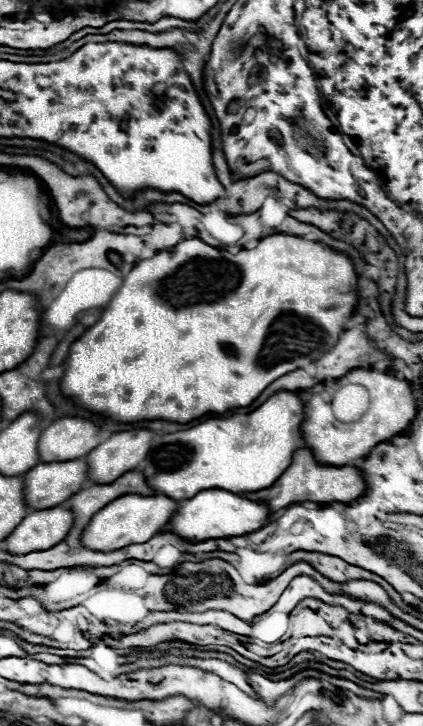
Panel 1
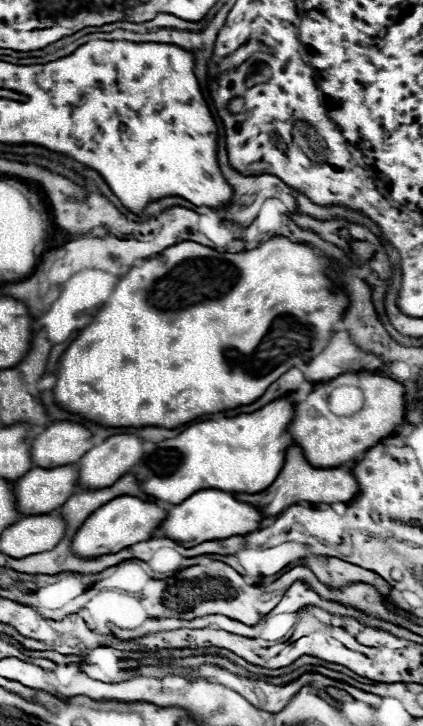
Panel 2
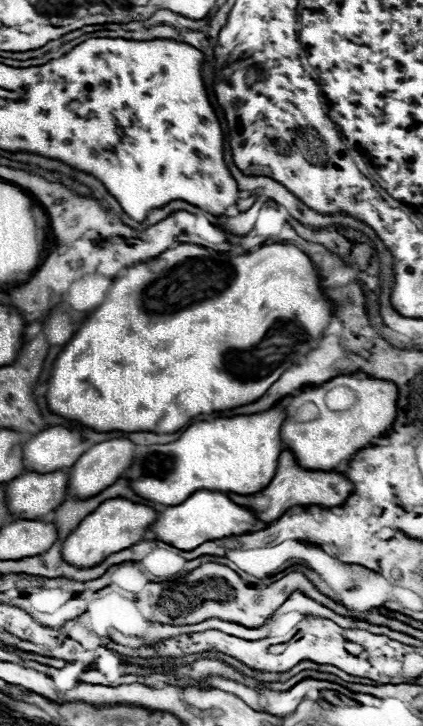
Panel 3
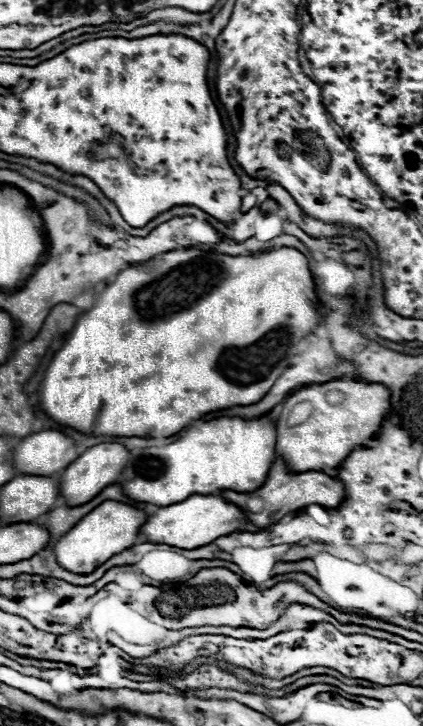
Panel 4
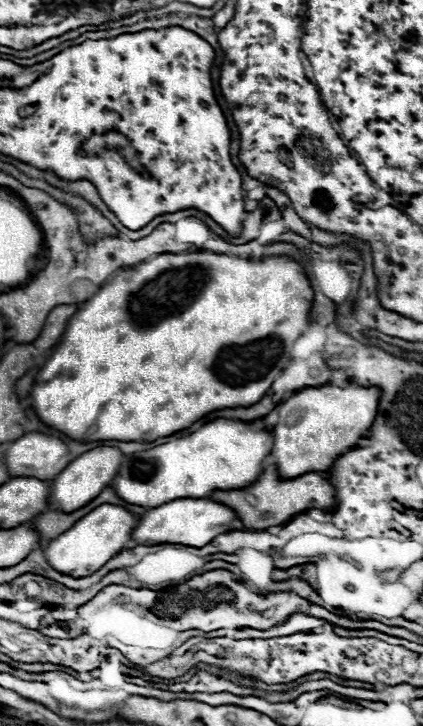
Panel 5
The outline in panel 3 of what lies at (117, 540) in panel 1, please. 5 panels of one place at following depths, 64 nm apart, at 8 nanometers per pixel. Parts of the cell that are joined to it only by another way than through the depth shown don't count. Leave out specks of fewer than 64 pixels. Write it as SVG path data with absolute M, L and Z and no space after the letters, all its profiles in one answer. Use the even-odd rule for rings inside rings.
M116 498L116 500L106 500L96 508L96 512L88 514L78 528L68 536L64 542L64 560L70 564L76 564L80 568L88 568L92 564L100 564L104 556L116 554L124 548L130 548L132 544L144 540L144 534L150 524L154 524L158 518L158 512L154 508L148 508L144 504L126 500L126 498Z

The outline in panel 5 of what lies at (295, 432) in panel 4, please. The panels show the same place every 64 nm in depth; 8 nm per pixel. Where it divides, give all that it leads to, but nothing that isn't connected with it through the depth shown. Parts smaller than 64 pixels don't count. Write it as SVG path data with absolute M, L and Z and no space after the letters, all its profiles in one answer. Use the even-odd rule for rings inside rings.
M358 384L346 386L316 386L302 388L294 396L290 396L280 408L280 420L274 426L274 446L272 458L278 466L282 478L296 478L304 472L324 472L328 470L342 454L352 450L360 438L372 428L380 404L378 388L364 388ZM294 408L304 408L302 420L288 426L286 418Z

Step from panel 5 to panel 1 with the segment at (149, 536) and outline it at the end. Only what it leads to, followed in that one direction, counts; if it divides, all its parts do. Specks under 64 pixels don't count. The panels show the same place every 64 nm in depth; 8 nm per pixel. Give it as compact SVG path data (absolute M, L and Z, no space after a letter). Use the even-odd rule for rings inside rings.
M204 490L194 498L178 502L180 508L168 522L170 532L180 532L188 540L212 540L220 536L244 536L244 532L254 532L268 522L270 506L260 500L248 500L244 496L232 494L228 490Z

